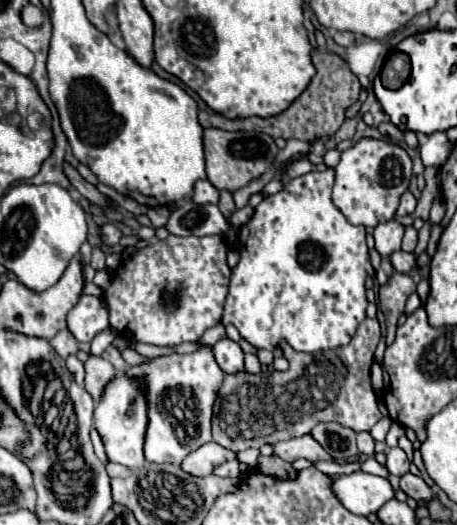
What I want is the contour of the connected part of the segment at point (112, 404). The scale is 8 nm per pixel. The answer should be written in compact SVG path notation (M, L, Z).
M124 375L116 377L108 383L100 403L94 409L94 427L98 429L102 443L106 447L106 455L112 463L130 467L130 469L142 469L144 467L144 433L146 433L146 399L142 391L138 389L134 379L128 379Z

